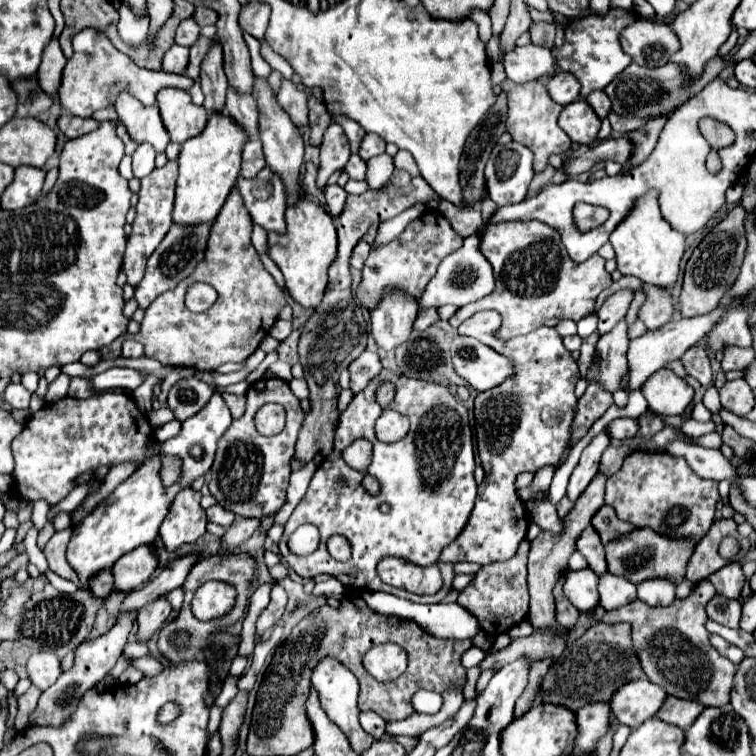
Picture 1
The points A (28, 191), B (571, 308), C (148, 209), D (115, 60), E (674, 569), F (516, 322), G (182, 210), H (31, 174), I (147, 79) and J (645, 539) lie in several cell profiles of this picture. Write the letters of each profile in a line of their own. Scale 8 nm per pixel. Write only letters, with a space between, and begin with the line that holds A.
A H
B F
C
D I
E J
G

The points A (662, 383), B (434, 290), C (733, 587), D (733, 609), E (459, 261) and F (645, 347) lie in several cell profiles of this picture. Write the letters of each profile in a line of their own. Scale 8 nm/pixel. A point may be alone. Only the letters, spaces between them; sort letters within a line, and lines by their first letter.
A
B E
C
D
F

